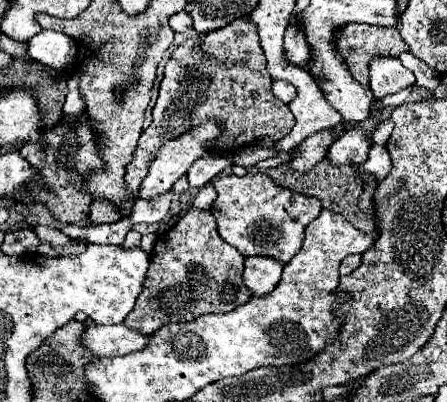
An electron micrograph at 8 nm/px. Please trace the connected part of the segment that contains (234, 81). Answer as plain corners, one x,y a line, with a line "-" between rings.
240,18
230,26
224,26
216,32
206,34
204,50
210,54
206,68
180,70
174,60
166,64
164,78
160,82
158,100
152,108
152,124
142,132
138,146
124,174
128,194
132,198
140,196
140,182
148,174
148,166
156,158
158,148
168,140
190,130
206,120
218,120
222,126
222,136
218,138
220,154
236,154
238,150
252,146
258,138
268,136
272,140
284,138
292,126
294,116
288,110
288,104
280,102
272,94
272,78
266,70
266,58
260,48
258,30
248,18

